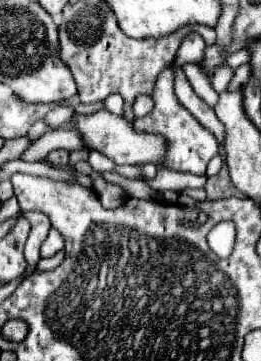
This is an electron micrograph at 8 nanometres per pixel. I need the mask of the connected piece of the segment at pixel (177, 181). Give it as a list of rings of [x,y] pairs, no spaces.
[[[166,167],[158,169],[158,175],[154,179],[144,180],[154,191],[166,191],[166,189],[196,189],[204,187],[206,175],[194,175],[194,173],[176,173]]]

